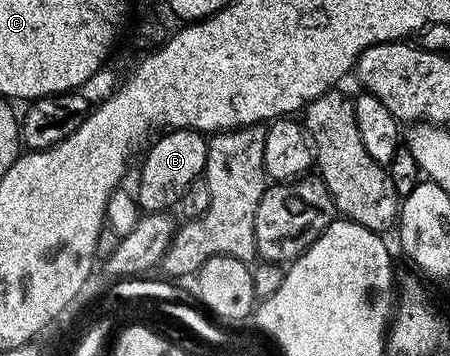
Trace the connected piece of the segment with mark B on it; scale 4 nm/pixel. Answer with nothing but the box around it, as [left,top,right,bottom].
[134,127,208,212]

